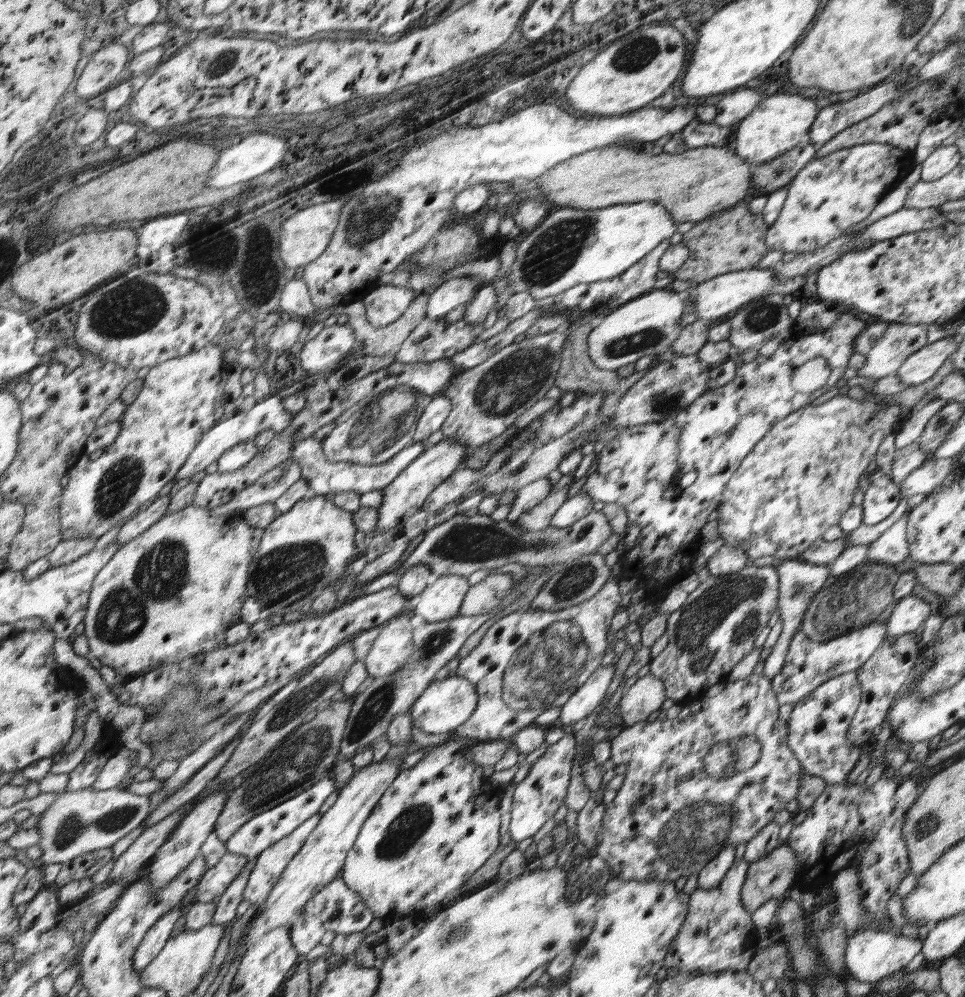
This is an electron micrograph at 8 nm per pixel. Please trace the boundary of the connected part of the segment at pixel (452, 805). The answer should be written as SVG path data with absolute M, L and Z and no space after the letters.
M457 739L427 749L426 757L414 768L400 771L393 785L382 796L376 810L365 820L356 843L342 868L344 884L356 892L364 904L381 919L388 914L402 918L409 911L422 911L440 904L450 892L466 884L476 870L483 866L498 848L500 836L500 796L484 778L484 768L466 759L473 742Z

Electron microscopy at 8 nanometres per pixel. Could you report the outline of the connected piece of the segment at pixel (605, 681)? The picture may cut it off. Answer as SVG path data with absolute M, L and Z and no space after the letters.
M614 665L597 668L580 688L564 703L560 717L555 725L562 728L571 728L576 722L586 719L592 710L600 704L600 700L606 696L606 690L610 686L610 678L614 676Z

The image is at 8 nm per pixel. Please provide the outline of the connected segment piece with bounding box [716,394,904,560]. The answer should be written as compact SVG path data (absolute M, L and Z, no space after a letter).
M837 395L817 405L794 411L775 424L752 451L743 459L733 478L725 487L718 507L718 534L726 545L742 549L754 560L761 556L796 558L820 538L830 526L838 525L842 515L852 507L852 498L860 482L860 474L874 460L878 446L886 434L896 434L902 426L901 404L886 402L887 396L876 396L870 402L860 402Z

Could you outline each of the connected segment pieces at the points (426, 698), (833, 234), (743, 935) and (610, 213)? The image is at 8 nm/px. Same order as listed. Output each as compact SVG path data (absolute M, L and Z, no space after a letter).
M457 674L441 681L434 681L416 699L411 706L409 716L412 718L413 727L417 727L425 734L451 733L462 726L472 716L478 702L475 686Z
M864 143L856 147L844 148L832 154L812 159L791 180L787 197L778 218L769 225L765 244L771 251L810 254L828 246L841 235L846 235L854 224L864 220L873 208L916 166L913 150L902 149L890 143Z
M736 860L714 888L697 888L689 895L686 918L670 943L664 957L664 968L678 968L680 972L700 970L702 975L722 971L746 971L757 946L754 934L757 928L752 924L741 899L741 890L750 864Z
M643 200L632 203L616 203L610 208L555 208L542 221L525 233L516 248L516 258L511 265L510 281L513 293L528 291L535 301L560 295L581 283L614 279L629 271L664 240L676 232L676 224L665 205Z

